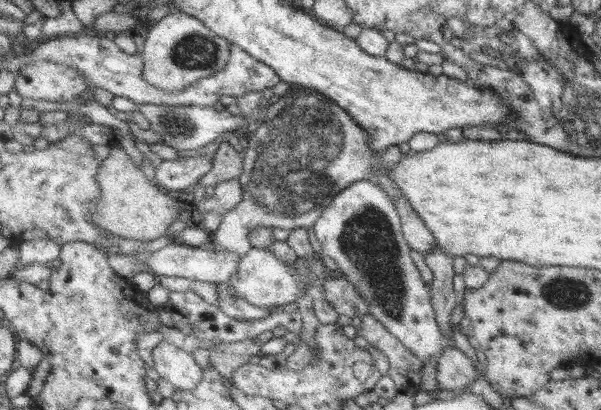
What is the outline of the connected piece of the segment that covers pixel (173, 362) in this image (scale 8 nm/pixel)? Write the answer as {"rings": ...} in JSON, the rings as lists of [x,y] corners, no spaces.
{"rings":[[[166,338],[155,347],[153,357],[155,369],[177,389],[192,391],[204,379],[204,368],[194,355]]]}

